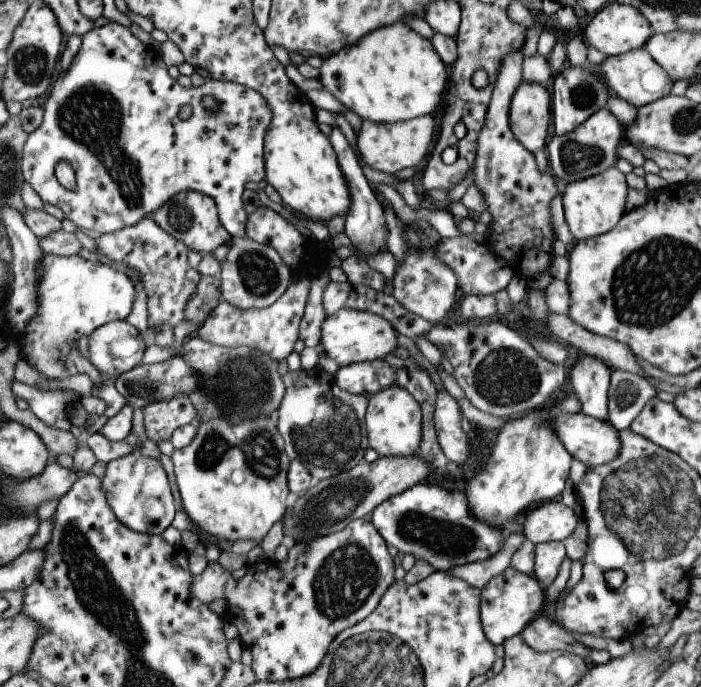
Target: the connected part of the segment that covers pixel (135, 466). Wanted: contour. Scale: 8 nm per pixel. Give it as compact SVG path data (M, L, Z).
M136 450L124 458L107 462L106 472L101 480L106 502L126 528L142 534L161 535L171 526L176 516L174 497L168 475L158 459L143 456Z

